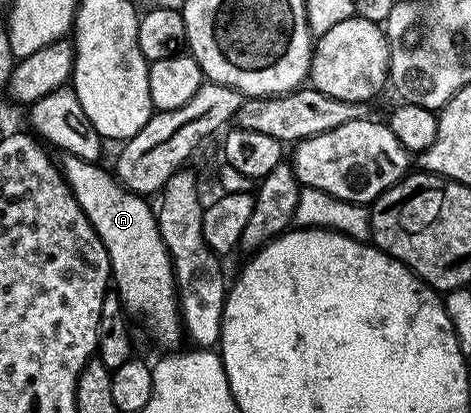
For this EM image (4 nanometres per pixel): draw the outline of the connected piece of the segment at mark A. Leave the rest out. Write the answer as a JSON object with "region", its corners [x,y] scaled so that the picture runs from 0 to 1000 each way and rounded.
{"region":[[[132,370],[125,400],[138,441],[151,455],[168,504],[193,533],[210,581],[219,581],[219,600],[231,613],[231,649],[236,656],[236,683],[244,707],[257,722],[268,753],[276,763],[293,760],[304,787],[316,797],[316,809],[342,838],[350,843],[376,843],[389,828],[389,792],[384,785],[384,748],[376,734],[376,680],[367,666],[367,632],[355,610],[355,591],[346,591],[346,571],[338,562],[338,542],[327,501],[314,499],[310,482],[282,460],[257,448],[238,419],[231,421],[206,392],[187,392],[157,373]]]}

